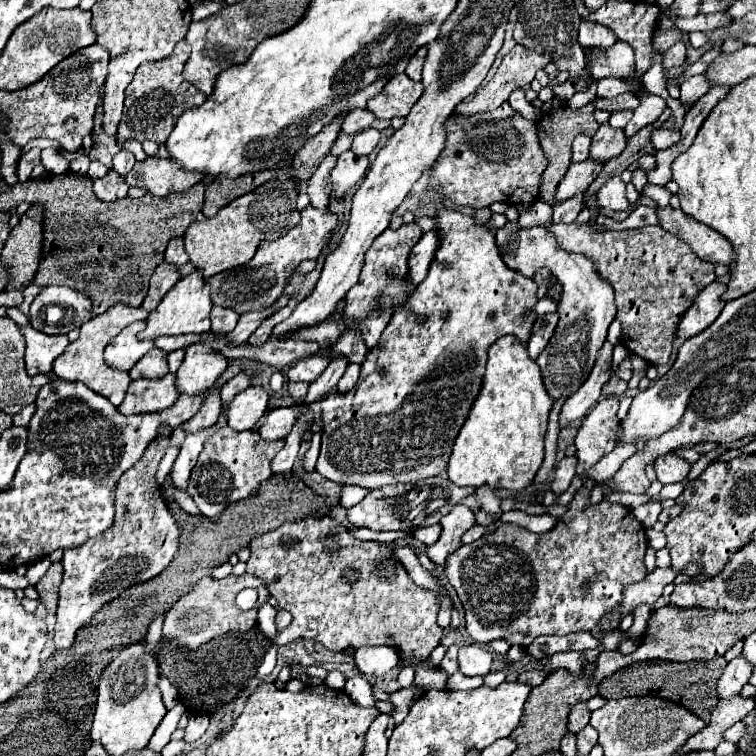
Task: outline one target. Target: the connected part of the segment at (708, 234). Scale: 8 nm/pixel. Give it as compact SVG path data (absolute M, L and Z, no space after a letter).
M672 206L660 208L658 218L664 230L686 240L702 260L708 260L712 264L726 264L726 266L734 262L732 244L710 226L696 222L694 218L682 214L682 210L674 210Z

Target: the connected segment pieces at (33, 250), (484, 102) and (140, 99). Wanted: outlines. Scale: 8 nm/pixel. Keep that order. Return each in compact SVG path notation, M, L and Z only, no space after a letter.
M32 204L20 222L12 228L2 260L8 266L12 280L6 290L24 290L32 284L42 254L42 206Z
M514 46L510 54L504 56L496 76L476 92L476 96L468 104L458 104L454 114L456 116L472 116L478 112L496 110L500 104L508 100L512 90L528 86L536 72L550 64L552 58L546 54L538 54L524 46Z
M182 40L176 44L174 52L168 58L156 60L156 62L144 62L138 68L132 84L126 88L124 116L116 132L116 140L120 146L126 140L138 140L138 142L152 140L152 142L164 144L170 132L174 130L174 122L180 118L180 114L186 112L188 108L194 108L206 102L206 94L202 94L196 86L192 86L182 78L182 68L188 58L190 58L190 44Z

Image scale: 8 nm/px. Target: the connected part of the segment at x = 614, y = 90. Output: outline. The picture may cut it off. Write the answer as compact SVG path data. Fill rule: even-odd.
M604 78L596 86L598 98L614 98L614 96L620 96L624 92L634 92L634 88L618 78Z

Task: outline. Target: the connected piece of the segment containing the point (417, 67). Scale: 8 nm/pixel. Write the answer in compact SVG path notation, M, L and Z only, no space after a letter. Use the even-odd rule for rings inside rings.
M422 46L422 48L418 50L418 54L414 54L414 58L410 58L410 66L406 66L406 74L408 74L412 80L416 80L416 82L422 78L422 64L424 64L426 52L428 52L428 48Z

